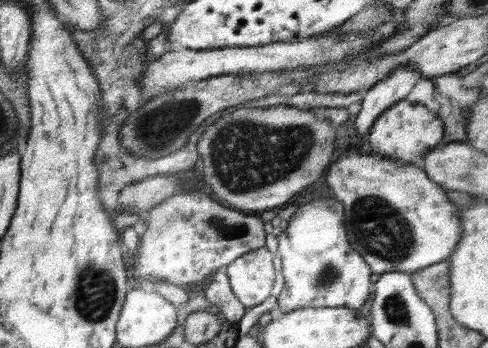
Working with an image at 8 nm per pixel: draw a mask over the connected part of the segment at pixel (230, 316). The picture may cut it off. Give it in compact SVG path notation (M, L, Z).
M226 268L217 270L211 283L204 291L204 296L211 302L213 309L221 311L227 321L237 323L245 315L245 307L229 287L231 280L226 273Z

